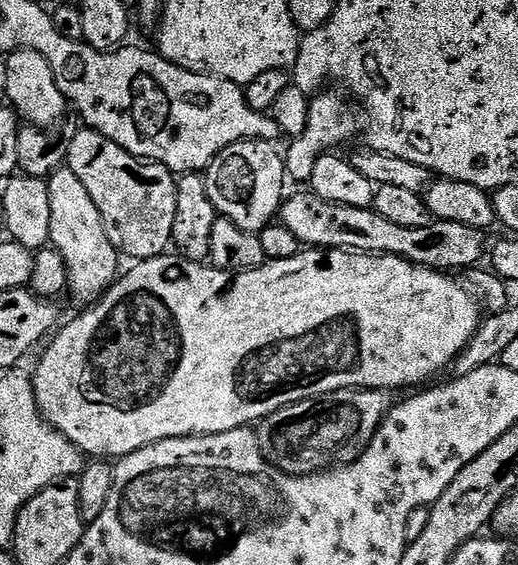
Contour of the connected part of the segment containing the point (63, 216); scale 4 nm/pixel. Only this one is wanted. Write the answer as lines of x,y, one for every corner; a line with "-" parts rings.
63,167
55,171
48,178
48,184
52,199
50,245
58,249
60,255
64,255
70,280
69,296
74,296
78,301
93,303
118,280
120,254
108,239
108,231
96,203
92,203
84,183
76,179
70,168

